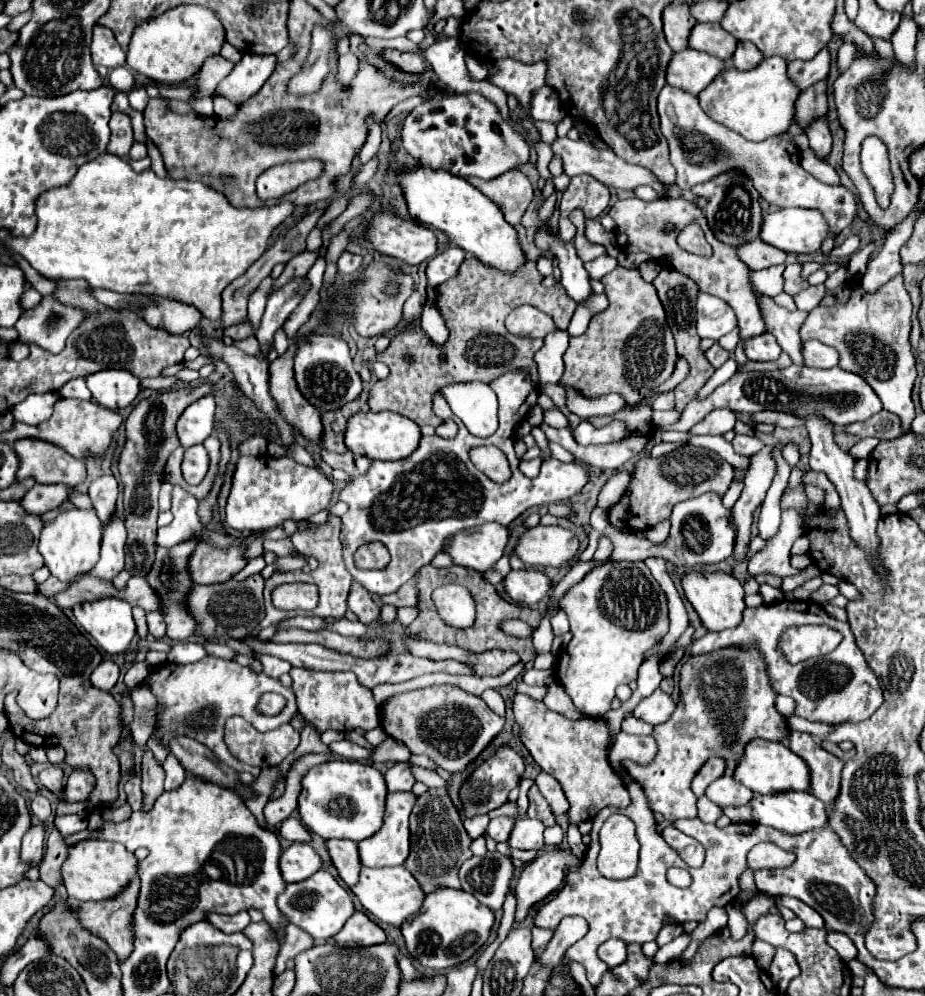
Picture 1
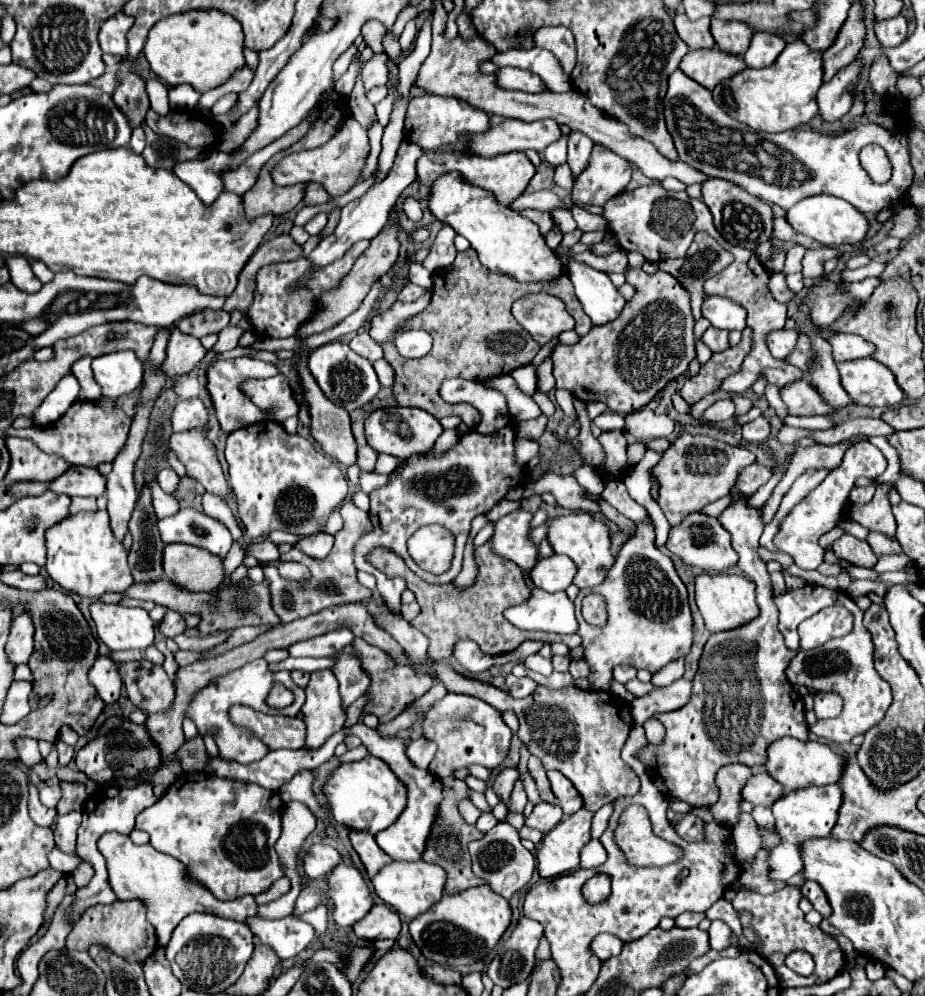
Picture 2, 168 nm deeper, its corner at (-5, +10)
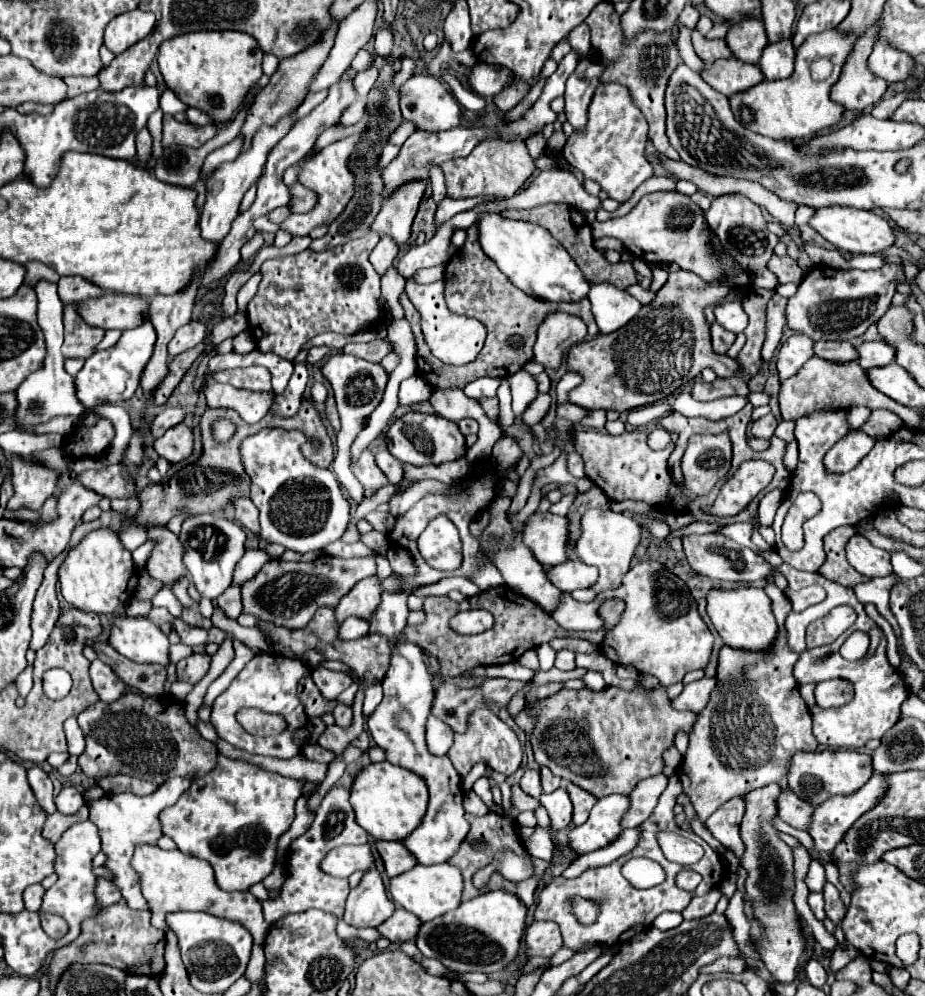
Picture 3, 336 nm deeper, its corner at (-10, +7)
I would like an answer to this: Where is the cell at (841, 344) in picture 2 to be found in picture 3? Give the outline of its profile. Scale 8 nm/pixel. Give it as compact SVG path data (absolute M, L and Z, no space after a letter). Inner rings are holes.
M864 341L862 345L856 347L860 357L860 365L866 367L866 369L872 369L872 367L884 367L884 365L890 365L894 363L896 359L896 349L892 345L888 345L886 341Z

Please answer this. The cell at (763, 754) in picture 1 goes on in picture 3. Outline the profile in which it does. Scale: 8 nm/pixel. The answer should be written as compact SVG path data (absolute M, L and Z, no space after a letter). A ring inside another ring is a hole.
M826 749L826 751L814 751L814 753L796 753L790 761L788 785L804 801L810 801L812 805L820 805L832 795L856 793L872 777L872 773L874 773L872 757L858 751L828 751ZM808 775L814 779L804 779Z

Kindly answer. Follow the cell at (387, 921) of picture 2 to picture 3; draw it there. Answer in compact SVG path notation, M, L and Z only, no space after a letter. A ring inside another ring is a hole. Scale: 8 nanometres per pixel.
M398 907L394 911L394 915L378 927L378 931L382 933L382 937L390 939L392 943L404 943L404 941L410 941L416 937L420 925L422 925L422 921L414 913Z

